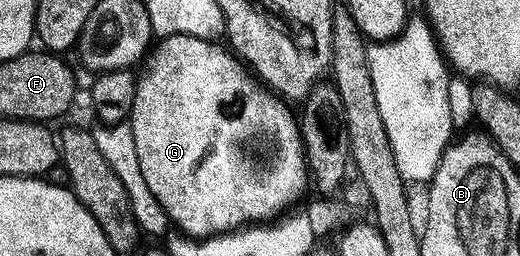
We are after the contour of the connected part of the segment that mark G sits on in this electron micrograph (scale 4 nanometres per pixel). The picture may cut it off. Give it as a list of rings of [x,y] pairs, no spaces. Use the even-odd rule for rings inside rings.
[[[173,35],[171,38],[164,38],[160,41],[150,51],[149,57],[146,59],[145,67],[147,66],[147,71],[144,74],[141,74],[139,78],[139,87],[137,88],[137,100],[135,101],[135,107],[133,108],[133,112],[131,113],[129,119],[129,129],[132,134],[132,140],[136,146],[136,154],[137,160],[140,161],[140,172],[141,176],[145,178],[145,183],[149,184],[150,192],[157,198],[157,200],[161,204],[161,208],[164,209],[164,212],[170,218],[170,221],[180,226],[178,228],[184,235],[186,235],[190,239],[196,240],[204,240],[214,238],[216,235],[224,235],[230,234],[232,231],[237,231],[240,228],[250,227],[252,224],[267,224],[270,223],[272,220],[278,219],[280,215],[284,213],[282,212],[286,206],[291,206],[294,204],[295,201],[298,200],[299,197],[302,196],[303,193],[306,192],[307,188],[309,190],[309,169],[307,165],[307,154],[304,150],[303,146],[303,138],[302,132],[300,130],[300,123],[297,121],[296,115],[295,118],[291,115],[292,107],[288,105],[286,101],[280,95],[270,91],[267,89],[264,83],[260,82],[258,78],[255,77],[254,73],[230,49],[224,48],[222,50],[221,45],[216,44],[214,41],[207,41],[205,39],[195,39],[190,38],[187,35]],[[199,94],[207,94],[207,99],[199,98]]]

